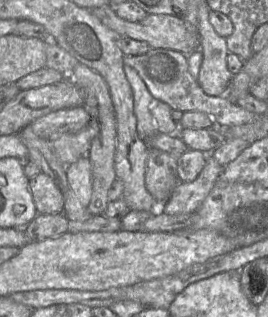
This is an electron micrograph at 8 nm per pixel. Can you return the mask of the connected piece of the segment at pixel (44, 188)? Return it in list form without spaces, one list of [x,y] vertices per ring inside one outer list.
[[[40,173],[36,177],[29,179],[29,190],[39,214],[63,213],[63,194],[50,176]]]

